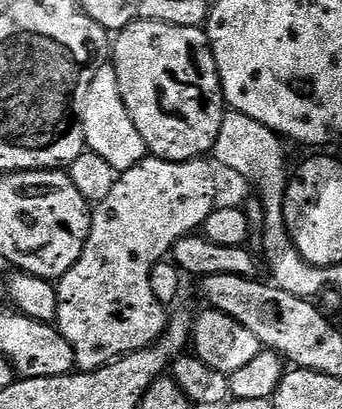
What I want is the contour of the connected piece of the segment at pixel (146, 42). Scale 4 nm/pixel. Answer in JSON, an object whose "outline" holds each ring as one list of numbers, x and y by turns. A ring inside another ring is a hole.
{"outline":[[135,18,124,30,117,32,113,40,112,65,116,69,116,81,120,81,120,97,124,97,132,125,136,125,136,133,144,137,146,150,153,158,183,163,189,159,209,156,213,152,221,122,228,112,228,104,222,96,222,82,210,48,210,37,202,27,181,27]]}

